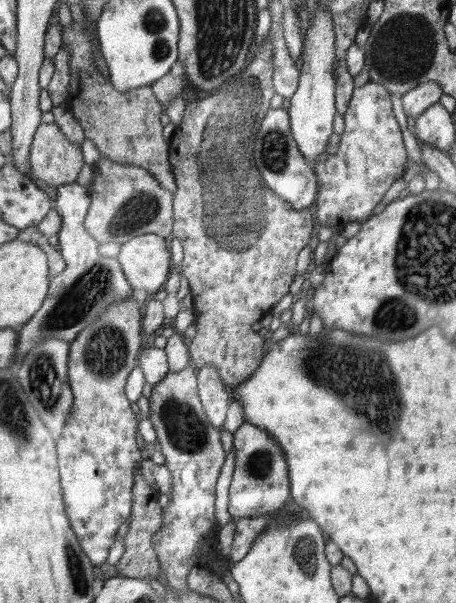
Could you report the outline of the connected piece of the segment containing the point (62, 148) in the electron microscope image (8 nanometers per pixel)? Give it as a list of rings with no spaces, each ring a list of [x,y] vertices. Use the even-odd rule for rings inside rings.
[[[54,122],[38,125],[30,152],[33,176],[48,186],[57,187],[76,182],[80,168],[85,163],[81,147],[72,144]]]

